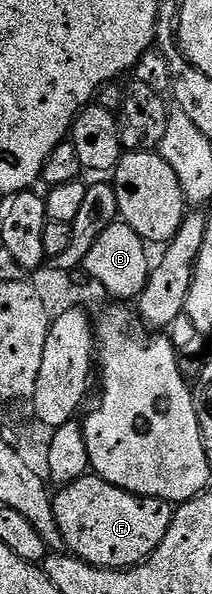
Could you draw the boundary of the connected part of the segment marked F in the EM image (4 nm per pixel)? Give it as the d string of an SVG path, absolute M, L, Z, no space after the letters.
M96 474L81 476L62 487L52 499L66 549L96 568L133 568L142 564L163 542L175 511L167 500L137 496Z

